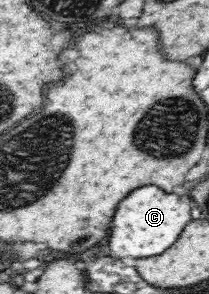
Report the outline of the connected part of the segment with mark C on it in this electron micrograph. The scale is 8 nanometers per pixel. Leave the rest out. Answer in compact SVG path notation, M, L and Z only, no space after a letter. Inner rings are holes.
M142 186L132 190L132 194L128 194L124 202L118 204L110 226L108 242L111 256L115 259L124 256L146 259L162 254L176 242L184 226L190 222L190 210L192 210L192 200L188 196L166 194L158 186Z

